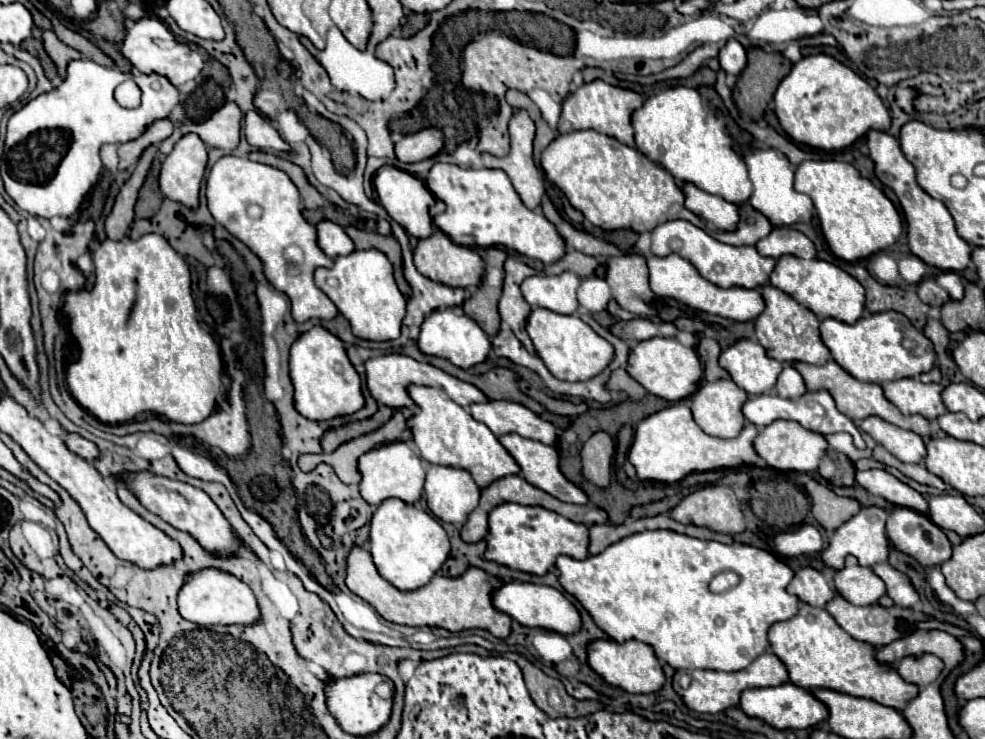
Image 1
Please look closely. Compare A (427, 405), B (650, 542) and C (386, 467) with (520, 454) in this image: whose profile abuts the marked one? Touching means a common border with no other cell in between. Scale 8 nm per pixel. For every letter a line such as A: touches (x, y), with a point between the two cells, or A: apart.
A: touches (510, 454)
B: apart
C: apart

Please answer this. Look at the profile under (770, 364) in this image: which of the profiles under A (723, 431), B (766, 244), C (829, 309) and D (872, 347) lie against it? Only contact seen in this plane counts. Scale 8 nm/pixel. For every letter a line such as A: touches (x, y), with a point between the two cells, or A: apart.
A: touches (739, 386)
B: apart
C: apart
D: apart

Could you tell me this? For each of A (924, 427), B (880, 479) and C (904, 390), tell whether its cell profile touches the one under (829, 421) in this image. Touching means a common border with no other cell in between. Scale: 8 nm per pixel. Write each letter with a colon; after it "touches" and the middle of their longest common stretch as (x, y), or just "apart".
A: touches (835, 404)
B: apart
C: apart

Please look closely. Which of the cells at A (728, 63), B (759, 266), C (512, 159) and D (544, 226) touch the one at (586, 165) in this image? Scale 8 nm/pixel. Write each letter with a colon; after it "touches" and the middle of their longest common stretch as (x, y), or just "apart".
A: apart
B: touches (684, 220)
C: touches (544, 176)
D: apart

